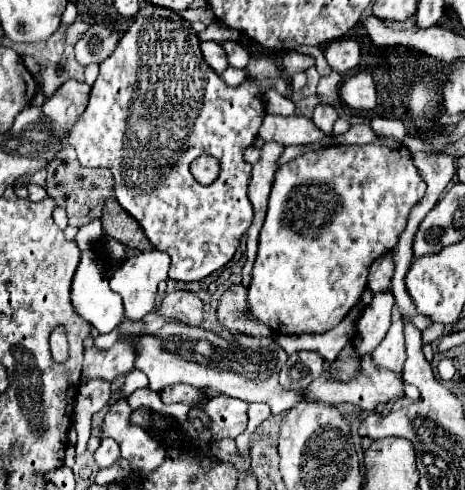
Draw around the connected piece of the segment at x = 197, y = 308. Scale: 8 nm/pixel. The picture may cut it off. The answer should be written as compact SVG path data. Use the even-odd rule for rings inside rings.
M191 291L167 293L157 307L157 315L165 319L177 319L185 325L199 325L203 321L203 303Z

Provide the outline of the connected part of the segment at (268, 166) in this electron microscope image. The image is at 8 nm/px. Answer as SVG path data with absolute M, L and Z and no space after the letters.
M265 143L261 149L261 157L259 161L253 165L253 175L251 175L251 183L249 183L249 199L253 203L255 209L255 217L253 223L247 231L249 239L247 239L247 261L243 265L241 277L243 277L243 285L249 285L251 279L251 269L253 269L253 261L257 257L257 239L259 239L259 231L263 227L265 221L265 211L267 211L267 201L269 201L269 193L271 193L271 185L275 179L275 171L279 165L279 157L283 153L283 145L281 143Z

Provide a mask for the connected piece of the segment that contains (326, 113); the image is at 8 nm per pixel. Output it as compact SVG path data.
M317 105L317 107L315 107L313 123L315 123L325 135L331 133L335 121L337 121L337 111L335 111L331 105Z

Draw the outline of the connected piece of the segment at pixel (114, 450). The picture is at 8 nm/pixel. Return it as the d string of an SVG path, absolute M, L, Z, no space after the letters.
M103 439L101 447L95 451L95 461L99 467L111 467L119 459L119 445L113 439Z

